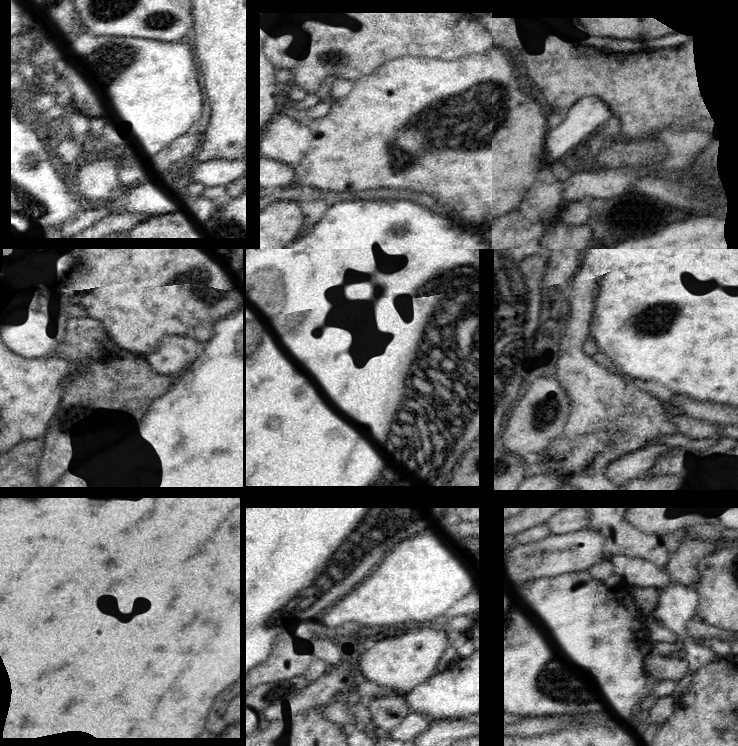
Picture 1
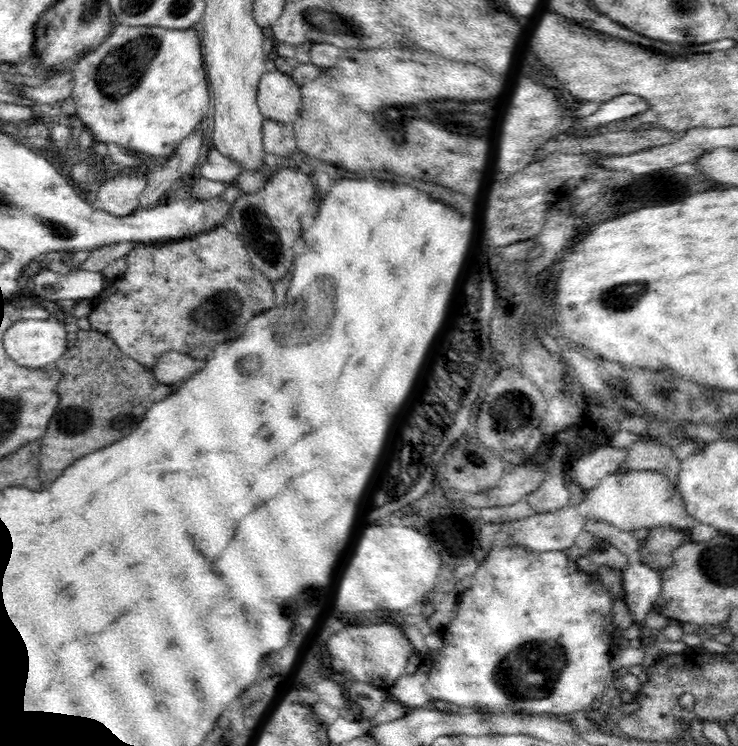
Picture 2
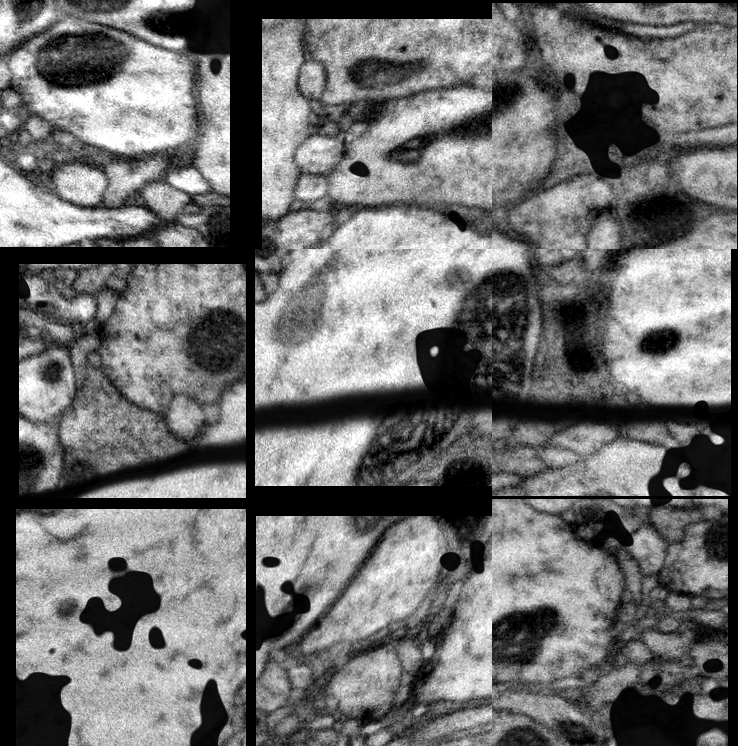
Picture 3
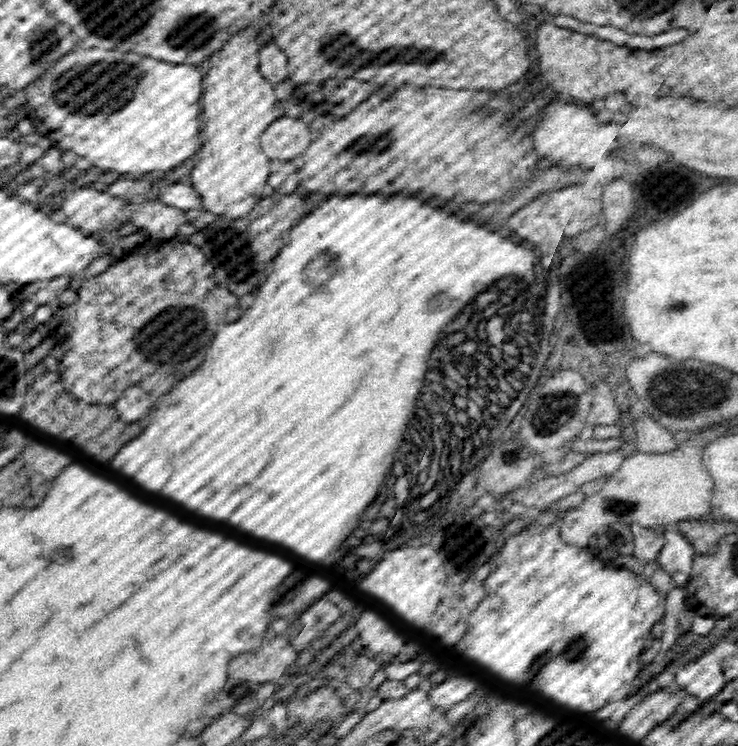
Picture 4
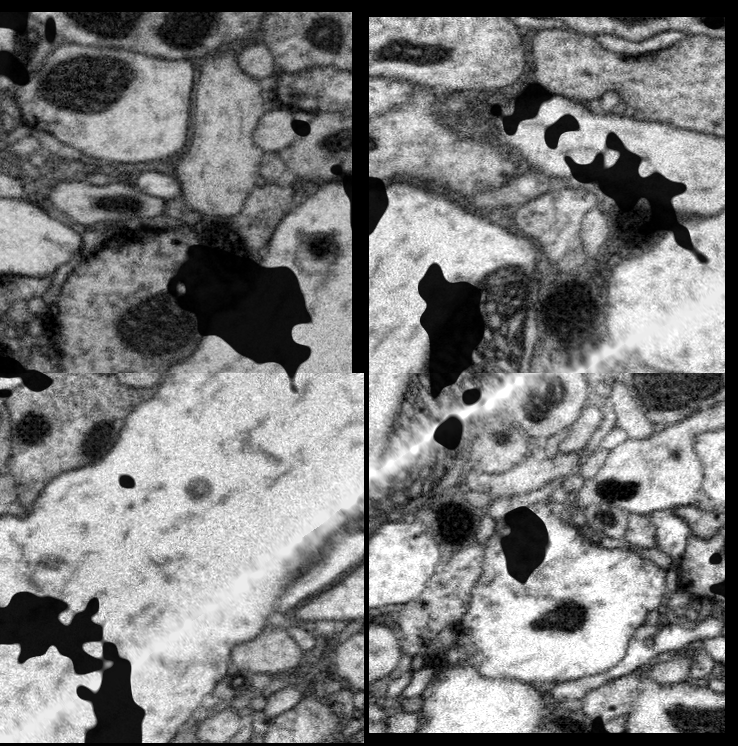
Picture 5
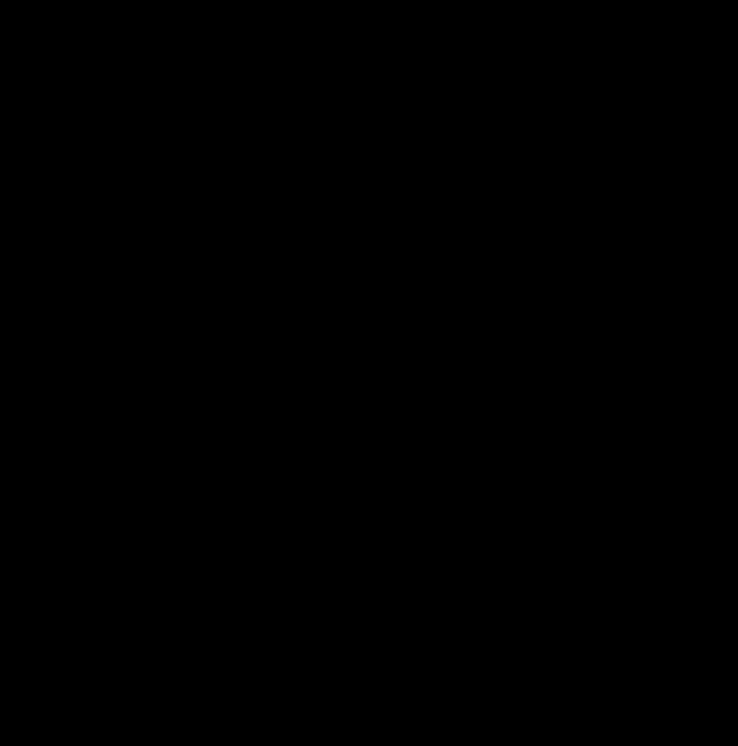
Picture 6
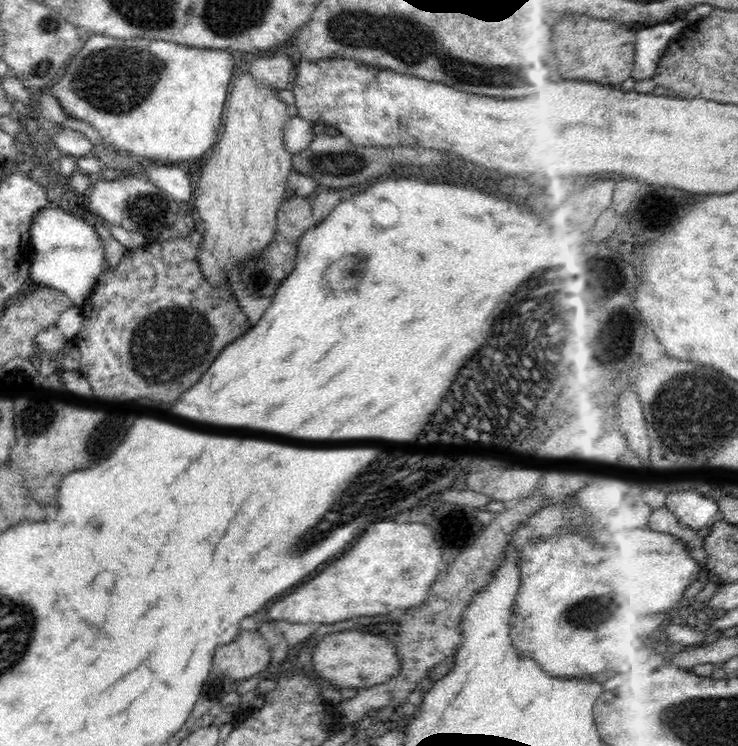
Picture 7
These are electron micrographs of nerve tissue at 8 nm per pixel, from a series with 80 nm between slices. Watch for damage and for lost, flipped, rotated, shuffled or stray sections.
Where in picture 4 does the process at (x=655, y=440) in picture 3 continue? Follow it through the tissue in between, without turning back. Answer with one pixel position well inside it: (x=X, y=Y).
(x=652, y=438)

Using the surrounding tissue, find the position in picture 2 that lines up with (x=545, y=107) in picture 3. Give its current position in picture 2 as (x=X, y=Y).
(x=531, y=103)

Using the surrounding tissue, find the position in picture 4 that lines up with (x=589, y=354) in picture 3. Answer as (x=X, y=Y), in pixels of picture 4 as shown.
(x=600, y=322)

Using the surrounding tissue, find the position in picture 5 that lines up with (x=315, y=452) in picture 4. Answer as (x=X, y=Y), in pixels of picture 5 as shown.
(x=322, y=419)

